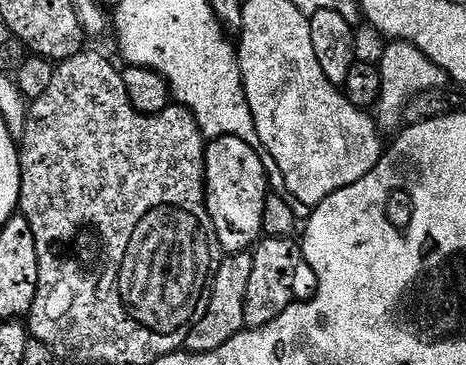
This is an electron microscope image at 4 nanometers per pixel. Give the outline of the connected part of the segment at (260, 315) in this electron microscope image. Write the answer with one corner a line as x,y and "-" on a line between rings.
281,236
260,239
253,248
253,275
249,278
249,290
245,290
246,327
263,328
291,304
310,300
315,294
315,285
313,270
294,239

